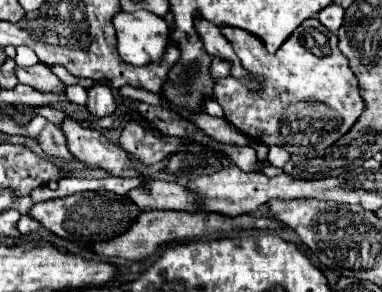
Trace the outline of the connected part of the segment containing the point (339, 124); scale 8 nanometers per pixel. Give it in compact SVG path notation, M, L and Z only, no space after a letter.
M313 17L301 23L273 55L247 31L221 27L221 33L233 45L243 67L265 79L263 93L247 91L241 81L217 81L215 85L215 95L225 111L225 119L249 139L279 145L289 155L323 151L341 139L363 113L365 105L359 95L357 79L337 47L337 37L327 31L319 19Z

